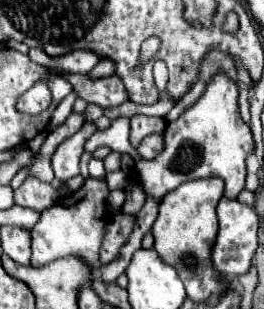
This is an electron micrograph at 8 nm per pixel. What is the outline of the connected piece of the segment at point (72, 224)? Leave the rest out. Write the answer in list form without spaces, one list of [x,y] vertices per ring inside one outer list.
[[[87,178],[81,190],[63,196],[57,204],[45,210],[39,222],[33,226],[31,266],[45,266],[57,258],[75,256],[75,258],[81,258],[91,268],[93,274],[97,274],[101,266],[97,260],[97,252],[101,248],[101,236],[105,234],[105,220],[109,220],[111,216],[105,206],[107,196],[109,196],[109,190],[105,180]]]

